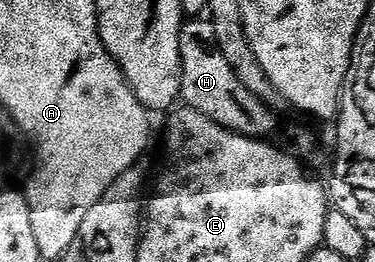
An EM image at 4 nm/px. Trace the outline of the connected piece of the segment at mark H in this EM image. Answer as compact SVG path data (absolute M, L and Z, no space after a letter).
M190 17L183 22L180 33L180 61L182 62L180 99L189 110L204 113L204 117L216 121L238 135L270 137L266 135L274 131L275 112L248 89L244 89L240 77L232 73L232 65L224 61L224 53L220 53L216 45L216 33L212 33L209 18Z

